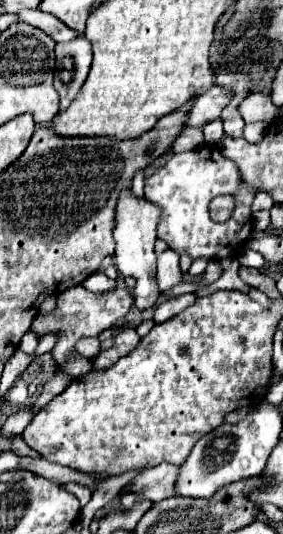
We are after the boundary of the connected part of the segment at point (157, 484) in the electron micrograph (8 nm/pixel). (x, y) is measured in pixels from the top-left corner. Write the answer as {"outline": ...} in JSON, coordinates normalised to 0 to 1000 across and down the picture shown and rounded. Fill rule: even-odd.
{"outline":[[[565,869],[523,880],[502,880],[473,899],[459,899],[445,910],[466,910],[459,921],[509,925],[530,940],[565,940],[594,929],[615,929],[615,899],[622,899],[629,876],[615,869]]]}

